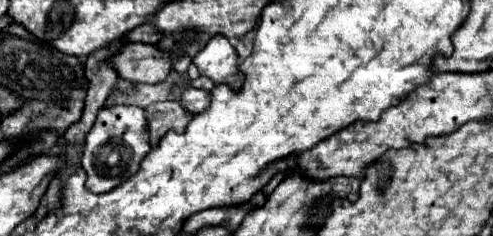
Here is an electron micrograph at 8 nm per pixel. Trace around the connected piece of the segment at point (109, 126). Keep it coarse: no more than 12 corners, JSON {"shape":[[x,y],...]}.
{"shape":[[144,109],[98,111],[86,137],[86,189],[122,185],[150,151]]}

